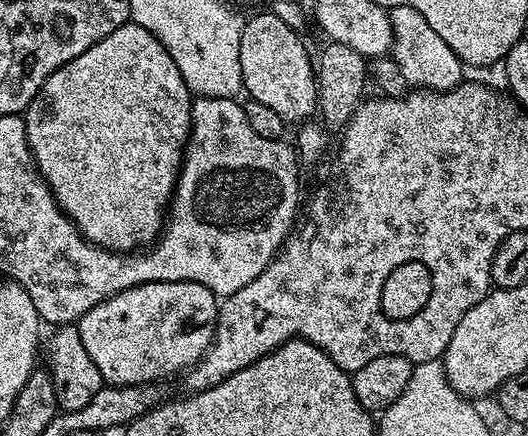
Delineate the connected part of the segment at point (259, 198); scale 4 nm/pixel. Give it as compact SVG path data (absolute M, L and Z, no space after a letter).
M196 97L192 103L192 134L188 136L188 147L184 150L184 163L180 166L180 178L176 180L174 200L166 213L166 228L156 238L154 244L143 251L113 253L111 249L101 249L98 245L91 245L80 234L79 229L70 231L70 239L72 239L70 247L74 253L72 257L82 261L82 265L86 267L86 275L92 279L92 293L98 291L98 297L101 297L98 299L98 303L102 303L130 287L138 287L142 283L154 283L155 281L202 283L202 287L206 287L220 299L234 295L234 291L242 291L242 287L246 287L246 283L254 283L254 279L258 279L258 275L262 275L264 268L289 240L288 228L291 227L292 220L296 217L296 196L300 193L299 167L301 168L301 166L298 164L297 150L289 142L288 146L286 142L287 140L284 139L275 141L274 139L262 139L262 135L254 135L253 129L250 128L250 122L246 120L243 104L239 100L230 97Z

